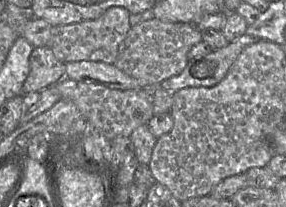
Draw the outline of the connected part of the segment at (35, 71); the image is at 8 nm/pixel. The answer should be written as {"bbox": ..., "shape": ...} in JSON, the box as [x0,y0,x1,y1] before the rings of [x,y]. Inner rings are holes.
{"bbox":[22,45,66,95],"shape":[[[47,45],[33,48],[29,64],[22,95],[54,86],[65,77],[66,63],[59,60]]]}

